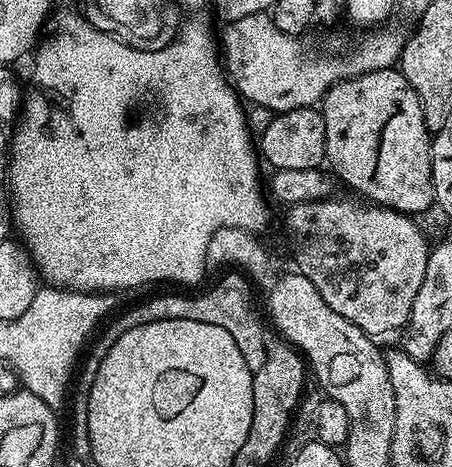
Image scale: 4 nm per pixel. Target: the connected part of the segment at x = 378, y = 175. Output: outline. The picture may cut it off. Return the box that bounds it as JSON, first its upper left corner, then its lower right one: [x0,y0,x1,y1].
[322,67,436,214]

